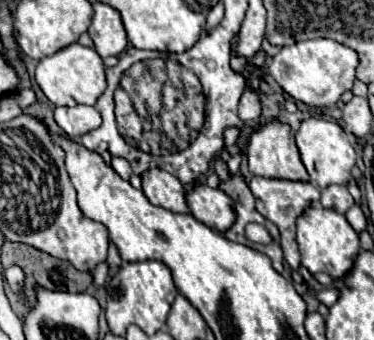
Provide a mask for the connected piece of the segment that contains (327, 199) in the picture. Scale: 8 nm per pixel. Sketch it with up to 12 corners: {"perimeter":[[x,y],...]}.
{"perimeter":[[345,186],[321,190],[321,206],[345,214],[355,202]]}

